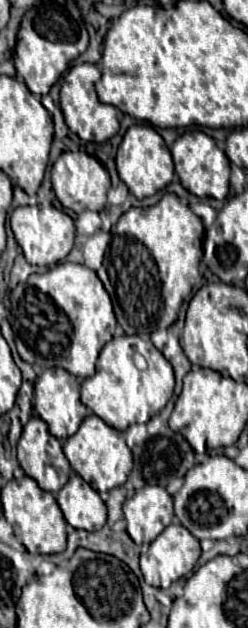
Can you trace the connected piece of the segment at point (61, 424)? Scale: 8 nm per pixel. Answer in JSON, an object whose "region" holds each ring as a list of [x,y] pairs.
{"region":[[[46,369],[34,384],[34,410],[38,417],[42,417],[48,423],[48,429],[54,437],[58,439],[66,439],[70,435],[74,435],[82,423],[82,419],[86,417],[88,409],[84,407],[84,403],[80,401],[80,383],[76,381],[74,375],[66,373],[66,369]]]}

